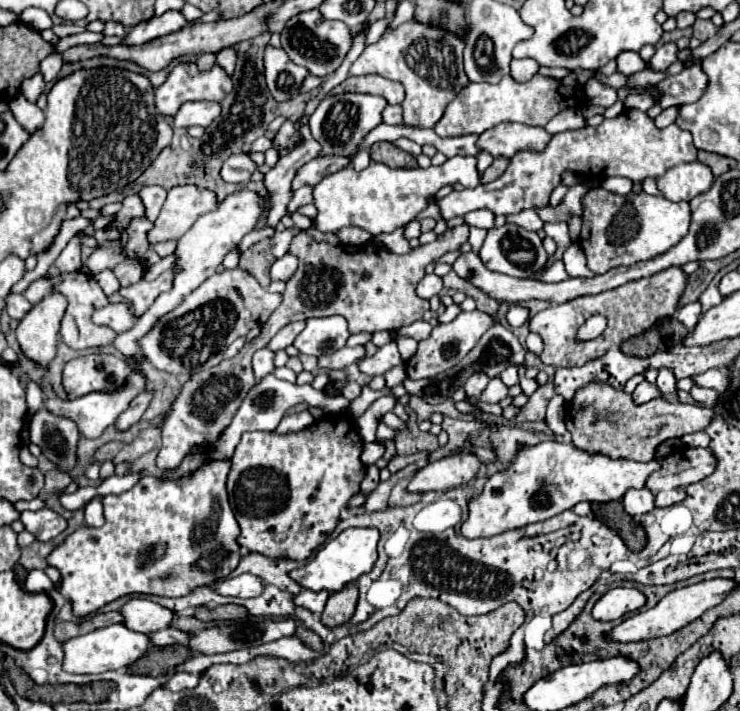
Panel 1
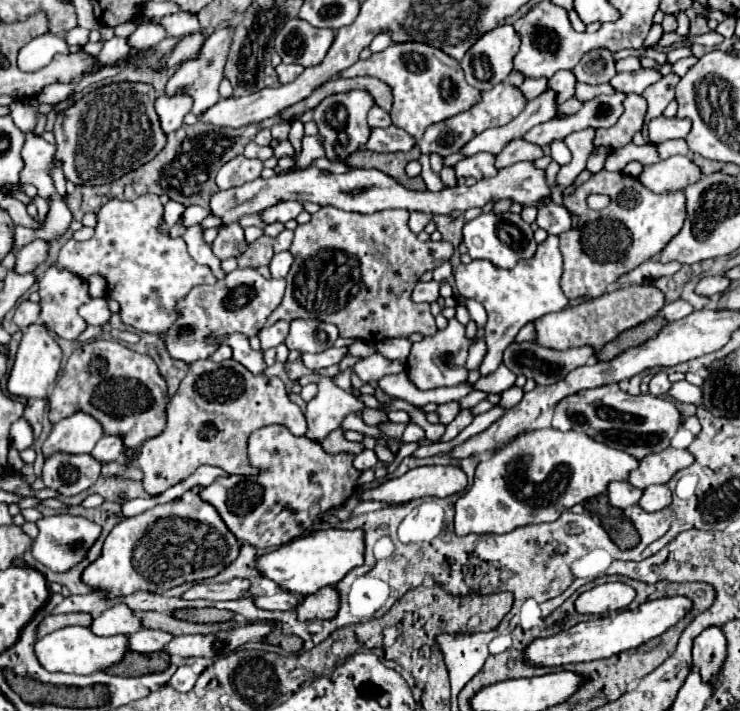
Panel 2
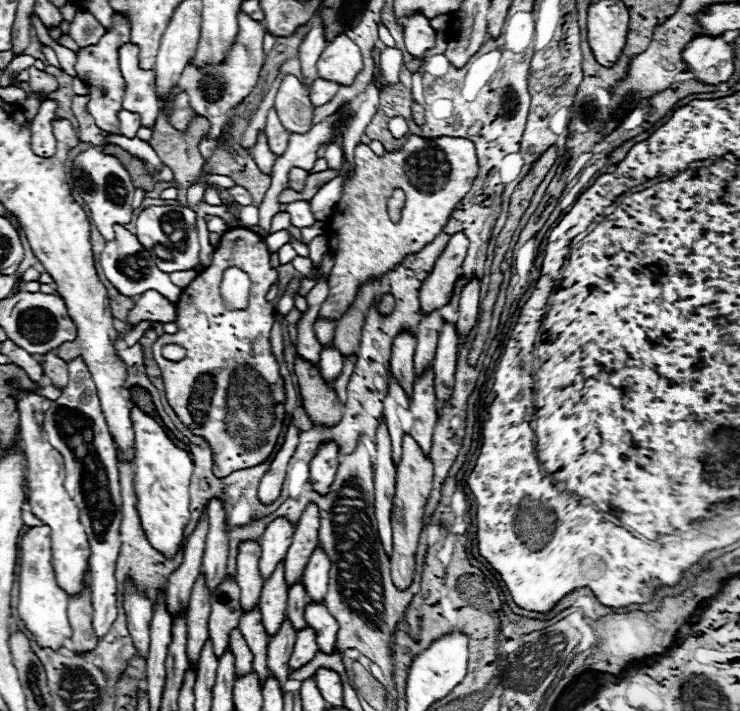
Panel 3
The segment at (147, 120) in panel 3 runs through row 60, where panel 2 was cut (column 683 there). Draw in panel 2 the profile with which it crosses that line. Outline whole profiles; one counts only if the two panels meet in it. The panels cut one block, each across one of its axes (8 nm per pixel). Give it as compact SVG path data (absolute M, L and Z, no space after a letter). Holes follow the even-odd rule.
M658 116L648 122L648 138L652 144L662 144L670 138L686 138L688 132L690 132L690 120Z

